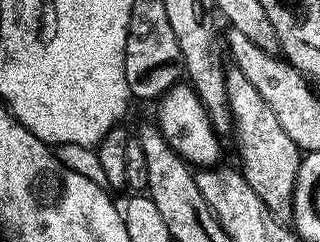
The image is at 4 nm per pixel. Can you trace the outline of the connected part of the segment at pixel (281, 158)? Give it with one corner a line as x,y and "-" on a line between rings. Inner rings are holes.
241,82
239,86
240,91
232,89
228,92
228,114
231,130
236,130
236,151
240,154
239,166
244,180
273,213
287,212
292,205
302,152
283,132
282,126
278,125
270,105
262,101
262,93
255,91
246,82

